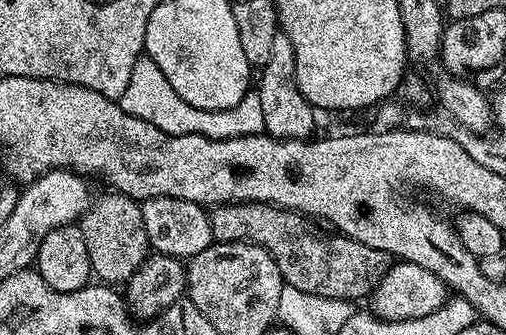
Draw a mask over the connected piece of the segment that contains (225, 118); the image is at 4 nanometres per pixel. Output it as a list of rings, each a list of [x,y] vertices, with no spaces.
[[[143,55],[133,67],[128,86],[118,99],[119,106],[129,115],[137,119],[145,119],[145,123],[153,123],[161,131],[169,135],[189,135],[196,133],[209,139],[233,139],[248,137],[254,133],[262,134],[265,130],[265,118],[261,112],[261,95],[257,91],[249,91],[237,103],[237,107],[229,107],[221,111],[205,111],[185,103],[173,87],[169,87],[169,79],[161,75],[161,67],[153,63],[153,59]]]

